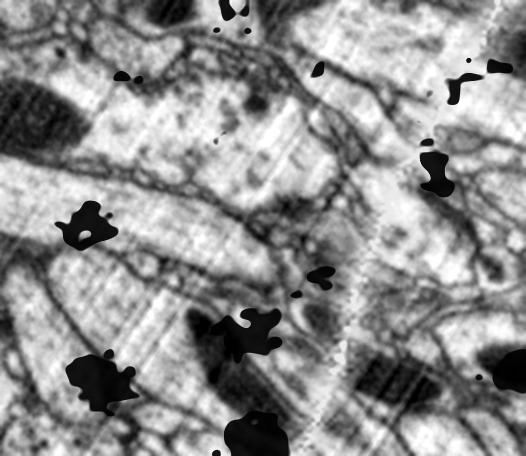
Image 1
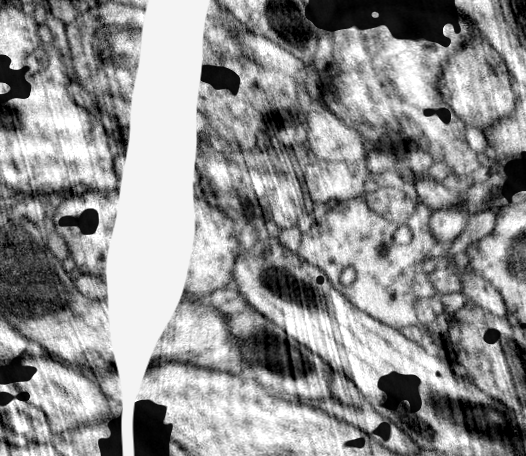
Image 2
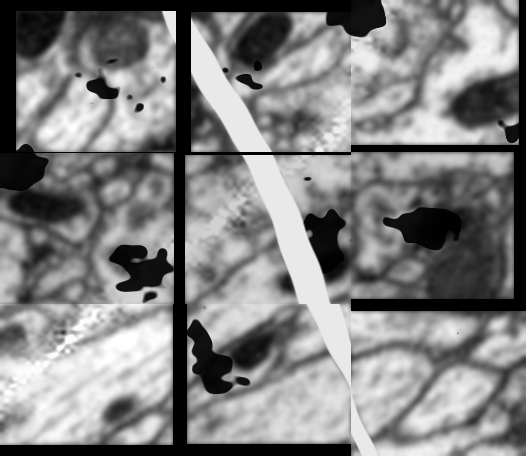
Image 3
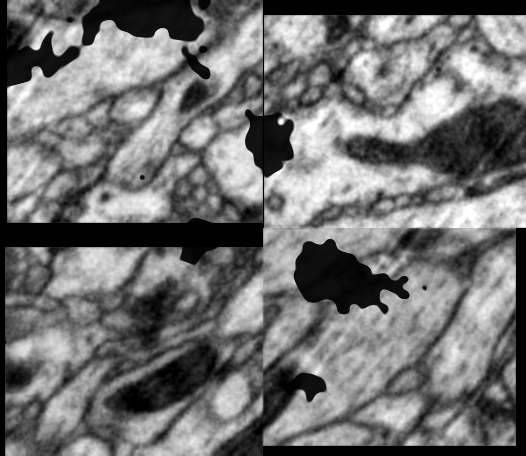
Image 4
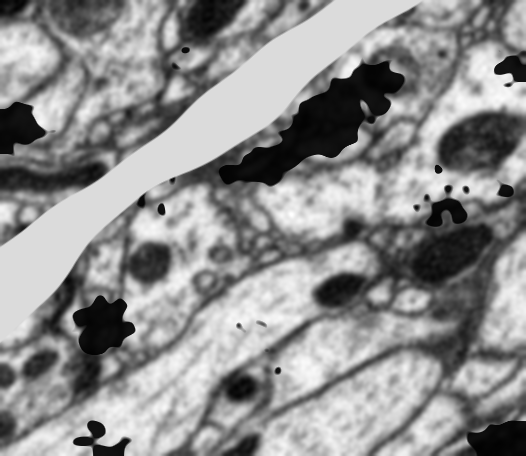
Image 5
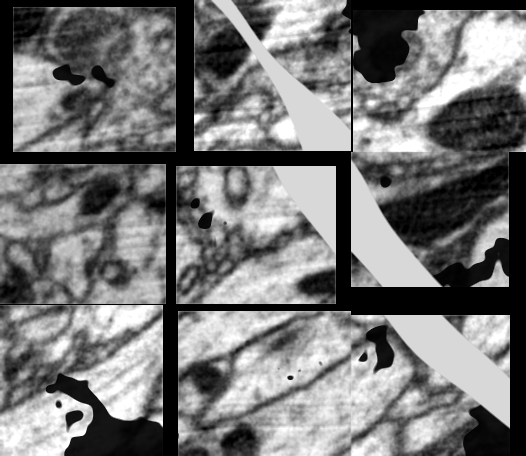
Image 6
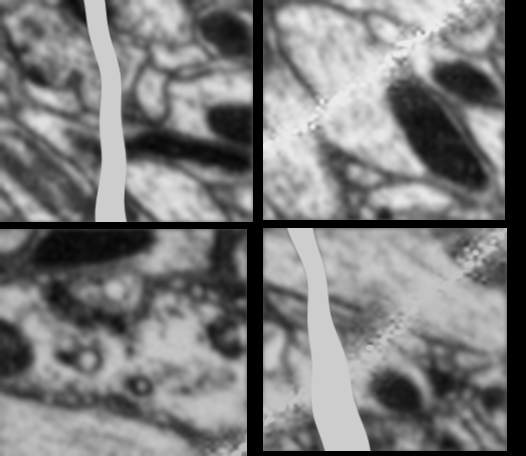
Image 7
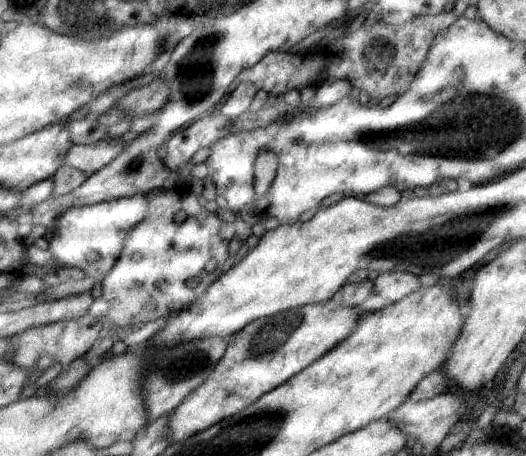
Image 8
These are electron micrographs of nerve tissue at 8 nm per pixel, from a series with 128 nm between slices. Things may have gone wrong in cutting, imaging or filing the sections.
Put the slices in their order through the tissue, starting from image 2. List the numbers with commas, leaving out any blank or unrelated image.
2, 3, 5, 6, 8, 4, 1, 7

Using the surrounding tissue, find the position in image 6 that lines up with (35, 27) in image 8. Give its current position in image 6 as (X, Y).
(31, 48)

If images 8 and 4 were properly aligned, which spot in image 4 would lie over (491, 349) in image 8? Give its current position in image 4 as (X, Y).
(480, 339)

